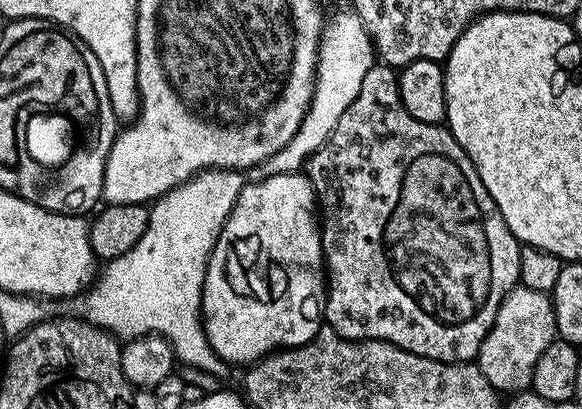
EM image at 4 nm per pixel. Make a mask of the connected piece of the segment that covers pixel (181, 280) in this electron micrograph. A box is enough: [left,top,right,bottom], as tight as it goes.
[80,169,246,377]

